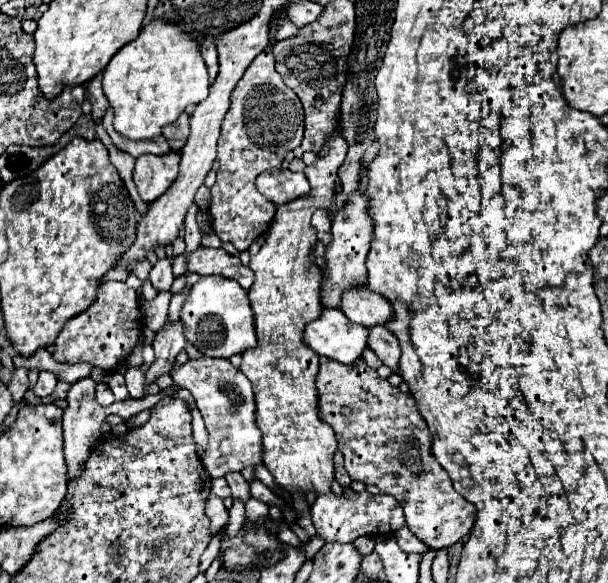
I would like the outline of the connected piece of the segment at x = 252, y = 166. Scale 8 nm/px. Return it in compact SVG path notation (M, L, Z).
M271 48L263 50L251 66L245 70L243 78L235 86L231 94L231 106L229 112L225 114L219 144L217 144L217 160L219 160L219 170L217 170L217 182L211 188L211 224L213 232L221 238L221 242L231 242L237 250L247 250L257 236L261 236L267 226L271 224L271 218L275 214L275 204L269 202L257 188L255 188L255 178L271 168L281 168L285 154L295 150L303 140L303 108L301 100L297 94L285 86L281 80L279 72L275 70L275 58Z

